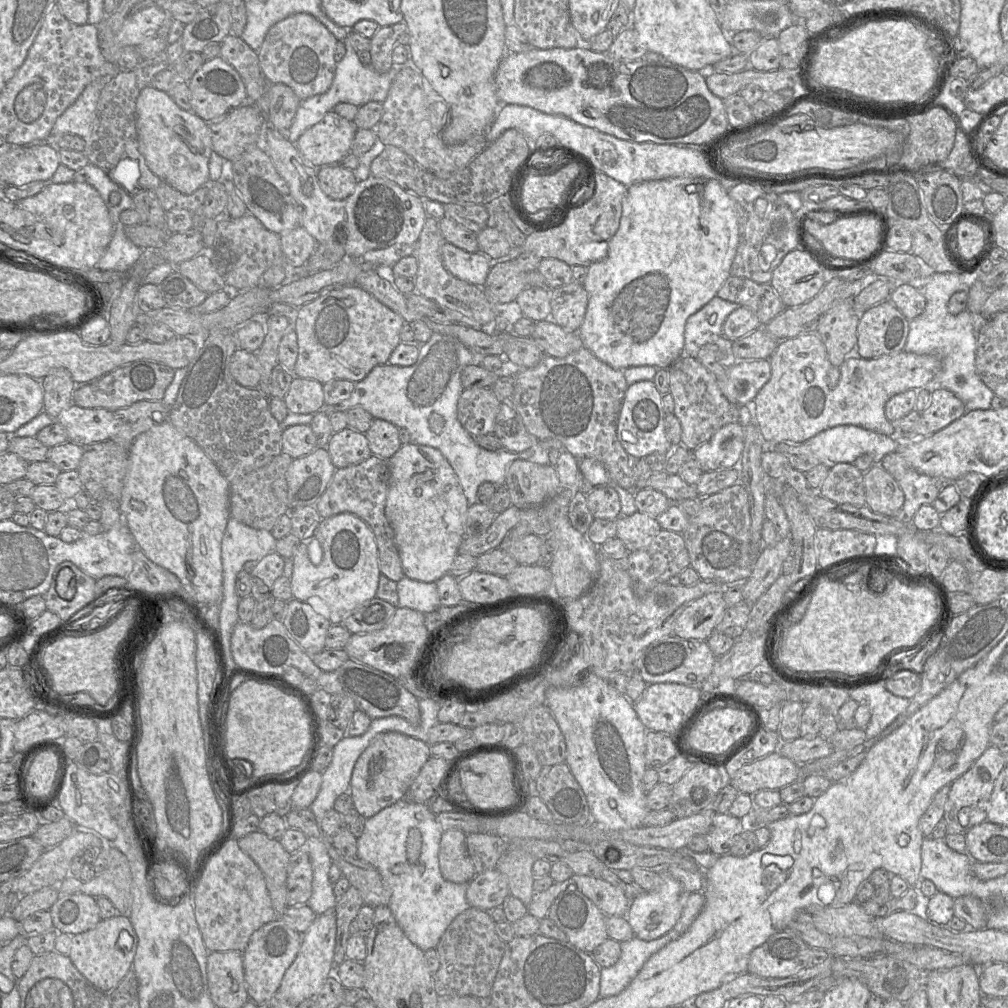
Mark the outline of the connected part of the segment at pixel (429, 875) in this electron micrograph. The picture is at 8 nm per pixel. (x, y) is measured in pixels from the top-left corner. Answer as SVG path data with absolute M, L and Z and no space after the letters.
M403 798L367 818L364 830L357 838L357 857L376 868L390 885L392 895L388 907L407 938L424 952L436 949L455 917L470 908L466 899L468 883L453 883L441 875L438 853L442 833L436 815L424 803Z

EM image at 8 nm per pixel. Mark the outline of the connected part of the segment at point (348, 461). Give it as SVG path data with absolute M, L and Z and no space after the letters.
M351 428L334 432L326 448L336 469L357 465L373 455L366 435Z

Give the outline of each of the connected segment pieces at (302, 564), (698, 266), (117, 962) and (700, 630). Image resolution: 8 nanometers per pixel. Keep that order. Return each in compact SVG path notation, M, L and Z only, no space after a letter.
M354 514L322 519L314 534L300 542L292 559L293 598L307 602L332 625L341 624L357 607L376 597L381 574L376 540L370 527Z
M674 177L662 180L649 180L628 186L623 200L622 215L617 232L607 241L606 256L588 267L584 288L588 293L588 305L584 321L578 330L583 347L597 359L618 370L633 366L653 366L668 369L682 355L685 344L684 330L689 316L697 312L717 295L723 283L730 277L730 268L739 242L737 212L735 203L727 190L717 179Z
M128 916L102 919L94 928L73 935L69 958L77 970L98 990L109 993L133 968L138 937Z
M722 592L706 594L683 610L674 623L673 633L683 639L707 641L726 609Z

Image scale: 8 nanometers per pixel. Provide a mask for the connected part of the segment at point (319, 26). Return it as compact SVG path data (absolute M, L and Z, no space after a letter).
M293 14L268 30L258 51L260 68L269 84L287 85L302 101L330 88L337 65L334 59L337 43L335 36L314 16Z

